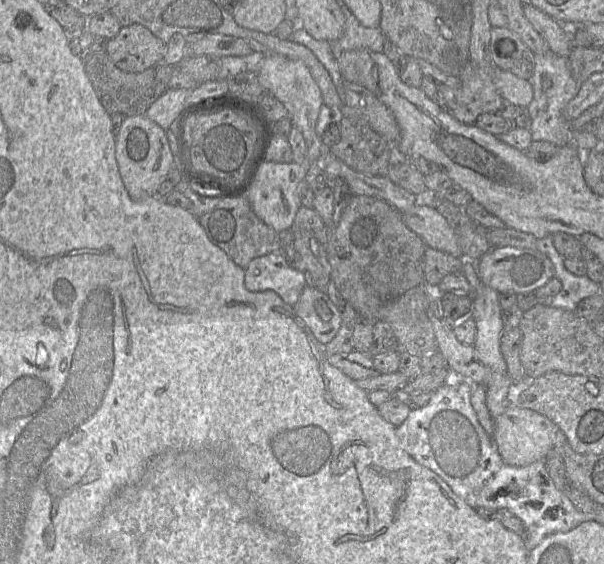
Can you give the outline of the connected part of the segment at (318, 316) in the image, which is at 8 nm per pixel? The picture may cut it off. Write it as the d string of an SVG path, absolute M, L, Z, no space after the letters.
M311 286L303 288L293 309L315 338L324 345L334 338L342 325L339 308L325 291Z

